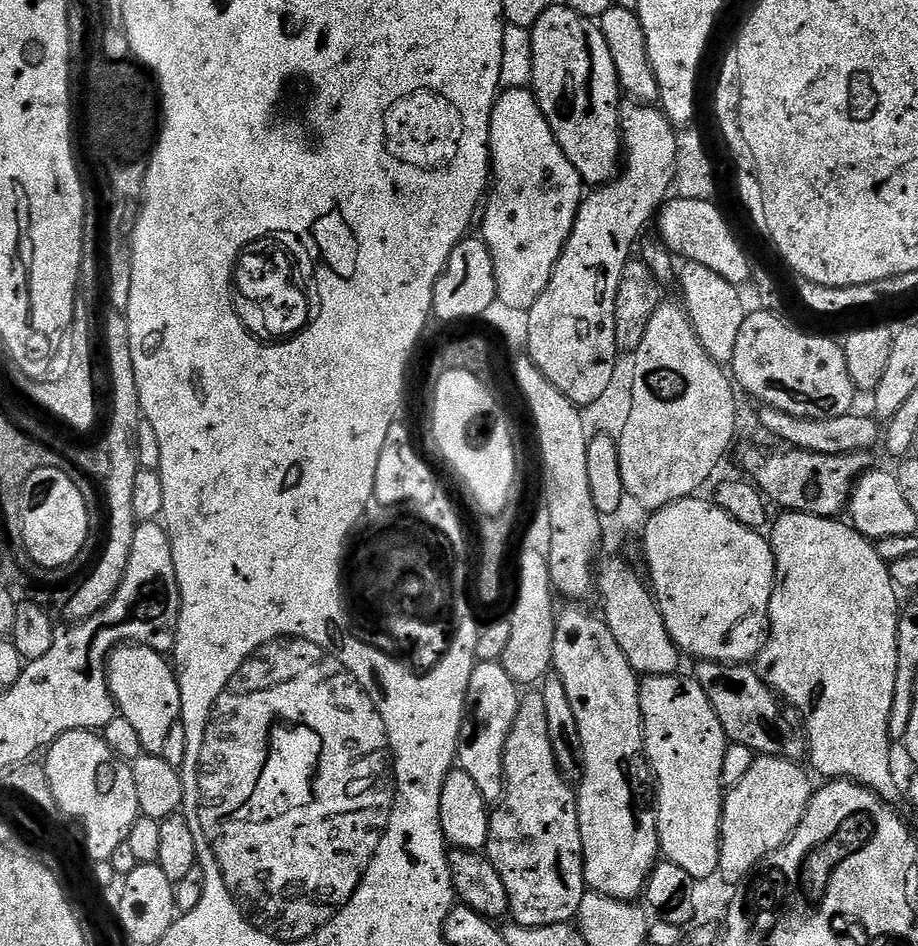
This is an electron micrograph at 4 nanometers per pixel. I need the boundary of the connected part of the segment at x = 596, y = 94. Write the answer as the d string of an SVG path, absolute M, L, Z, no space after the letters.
M554 2L546 10L546 14L542 14L542 18L538 18L538 22L530 31L533 40L533 74L530 88L531 91L536 93L536 101L540 104L540 109L546 118L546 122L550 122L550 130L554 134L558 146L562 146L566 158L570 158L574 170L578 170L578 174L584 179L585 185L599 186L613 179L622 164L622 137L620 135L620 105L622 103L622 93L620 83L616 77L616 71L614 70L614 58L610 58L610 46L606 46L606 38L602 34L599 23L597 23L595 19L585 19L585 17L579 16L577 12L570 10L562 2Z

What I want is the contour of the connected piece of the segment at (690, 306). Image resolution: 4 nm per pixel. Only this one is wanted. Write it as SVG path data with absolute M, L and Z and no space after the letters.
M687 262L679 269L678 285L684 295L683 307L690 322L710 358L718 365L731 365L734 358L734 345L738 342L738 333L742 331L742 322L746 315L741 289L726 282L722 274L714 274L707 266L698 266L698 262Z

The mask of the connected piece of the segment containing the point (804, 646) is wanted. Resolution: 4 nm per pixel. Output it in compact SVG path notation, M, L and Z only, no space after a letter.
M785 512L779 513L780 517L773 519L770 524L770 543L772 546L772 553L774 554L774 562L776 563L776 585L772 591L772 597L770 598L770 606L768 607L768 631L766 639L760 649L760 655L758 657L758 671L761 678L768 683L769 688L775 690L787 703L791 704L797 712L800 713L804 727L806 729L806 735L808 738L808 751L806 753L807 759L812 759L811 771L818 775L824 776L820 778L835 778L837 780L853 780L855 784L863 784L865 788L871 790L876 796L880 797L885 802L896 802L892 800L901 799L902 788L896 785L896 776L892 773L892 748L894 748L894 741L890 738L888 733L888 727L890 726L890 706L894 706L894 682L898 678L898 626L900 625L900 613L902 611L902 603L896 595L898 595L898 589L895 584L892 583L892 573L890 571L890 564L887 559L882 555L881 549L877 547L873 541L868 537L863 536L861 532L856 531L852 527L851 523L845 522L843 519L833 518L830 516L815 516L814 514L806 514L805 512Z

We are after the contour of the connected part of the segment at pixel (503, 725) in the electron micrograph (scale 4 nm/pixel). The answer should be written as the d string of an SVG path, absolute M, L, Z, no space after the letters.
M499 662L477 663L475 670L470 674L466 719L460 731L456 759L458 767L466 774L470 774L470 778L474 778L474 786L478 786L478 790L482 790L482 798L490 806L499 805L500 801L504 799L504 751L508 735L520 709L521 699L521 689L514 682L514 678L510 678L510 674L506 674L503 664Z

